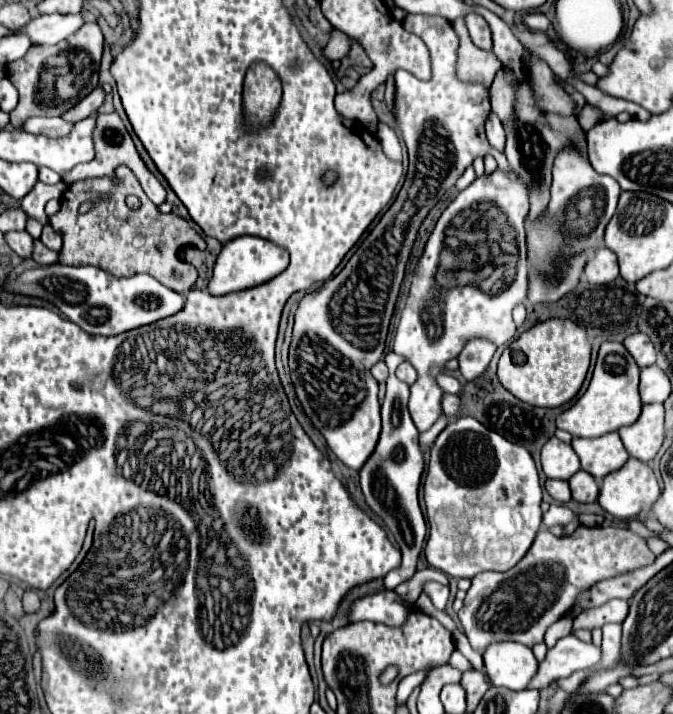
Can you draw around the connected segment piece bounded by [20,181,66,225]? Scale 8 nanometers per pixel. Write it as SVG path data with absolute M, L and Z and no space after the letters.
M36 183L34 189L20 201L20 207L24 209L24 213L28 213L28 217L40 221L42 225L48 223L48 217L44 213L44 205L50 201L50 199L60 199L62 193L66 191L66 185L56 183L56 185L42 185L42 183Z

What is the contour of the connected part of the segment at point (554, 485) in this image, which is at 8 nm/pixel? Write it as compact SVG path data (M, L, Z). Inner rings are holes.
M546 479L544 487L546 487L546 491L550 493L550 497L556 499L556 501L560 501L560 503L568 503L568 501L572 499L566 481L560 481L560 479Z

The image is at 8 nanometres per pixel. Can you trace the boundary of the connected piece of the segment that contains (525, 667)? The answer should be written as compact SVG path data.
M494 643L486 649L482 657L492 685L506 687L512 691L526 689L538 669L538 661L532 649L522 643Z

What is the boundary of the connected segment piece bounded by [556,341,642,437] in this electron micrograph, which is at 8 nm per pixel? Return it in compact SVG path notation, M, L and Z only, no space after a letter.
M602 343L594 375L586 393L570 409L562 411L556 417L556 427L568 431L572 437L600 437L610 431L618 431L624 425L632 425L640 417L642 409L642 401L638 395L638 375L640 367L622 343Z

